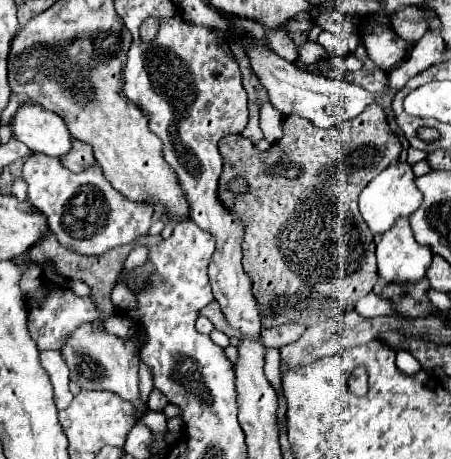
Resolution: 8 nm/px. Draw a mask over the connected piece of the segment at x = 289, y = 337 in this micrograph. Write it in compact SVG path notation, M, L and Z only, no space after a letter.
M278 325L272 329L262 329L262 343L266 347L282 347L296 341L304 333L304 325Z

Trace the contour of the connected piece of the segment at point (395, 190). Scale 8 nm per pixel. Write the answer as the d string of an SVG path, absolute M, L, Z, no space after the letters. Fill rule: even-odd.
M404 161L404 163L392 163L388 169L384 169L378 177L374 177L364 187L364 191L360 193L358 205L360 205L360 213L364 221L368 223L374 235L382 235L384 231L392 227L392 223L398 217L410 217L410 213L418 209L418 205L422 203L422 191L414 185L414 179L416 175L412 171L412 165Z

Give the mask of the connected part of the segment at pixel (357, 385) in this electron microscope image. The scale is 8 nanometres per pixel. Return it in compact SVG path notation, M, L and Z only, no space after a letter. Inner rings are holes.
M356 367L356 369L352 371L350 381L348 381L348 389L358 396L366 395L368 391L368 376L366 369Z

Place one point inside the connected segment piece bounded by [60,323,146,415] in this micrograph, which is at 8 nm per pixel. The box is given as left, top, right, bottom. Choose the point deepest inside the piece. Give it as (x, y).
(95, 357)

